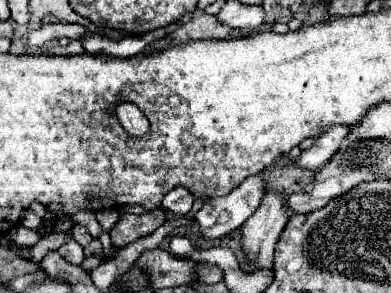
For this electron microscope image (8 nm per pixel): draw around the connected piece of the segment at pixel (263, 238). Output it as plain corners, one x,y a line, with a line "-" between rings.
265,194
259,210
241,226
241,250
257,268
273,268
273,248
291,212
285,210
283,194

